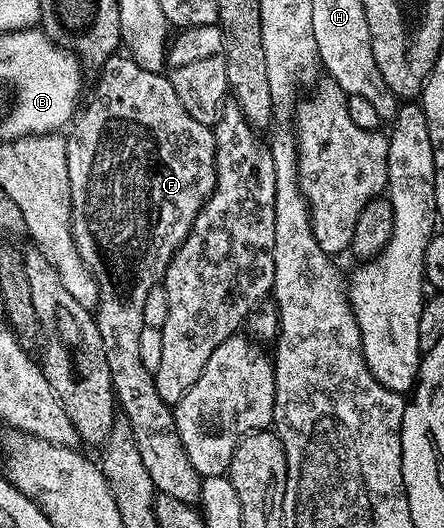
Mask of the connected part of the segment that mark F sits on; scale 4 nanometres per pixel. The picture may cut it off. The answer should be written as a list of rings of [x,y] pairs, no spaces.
[[[115,53],[102,64],[97,72],[97,75],[99,74],[98,84],[94,87],[94,96],[91,97],[90,104],[86,107],[86,112],[84,112],[84,107],[81,114],[73,120],[72,126],[69,128],[69,131],[71,130],[70,135],[65,136],[66,156],[68,157],[68,181],[70,182],[70,228],[72,229],[74,244],[82,258],[82,264],[90,270],[98,286],[96,318],[100,329],[100,341],[104,341],[104,353],[108,361],[110,380],[114,386],[114,397],[121,414],[130,423],[130,428],[136,441],[136,449],[140,449],[140,461],[144,461],[144,469],[148,469],[148,477],[152,477],[155,492],[168,497],[176,497],[176,501],[184,501],[194,505],[202,497],[203,476],[198,475],[196,469],[192,469],[192,463],[188,461],[188,453],[184,449],[184,445],[180,441],[180,433],[176,429],[171,404],[165,403],[160,397],[160,393],[156,393],[154,376],[148,369],[144,369],[144,361],[140,361],[140,333],[144,327],[144,300],[148,298],[148,293],[152,293],[154,287],[159,286],[165,280],[166,270],[172,261],[172,257],[178,252],[178,247],[181,243],[188,237],[188,233],[192,229],[200,209],[206,204],[206,199],[214,192],[214,186],[216,185],[214,132],[207,124],[196,121],[196,117],[192,117],[188,113],[188,109],[184,109],[180,97],[176,97],[176,89],[172,89],[172,81],[166,78],[162,71],[149,71],[141,67],[136,60],[129,57],[121,59],[120,56],[121,54]]]

